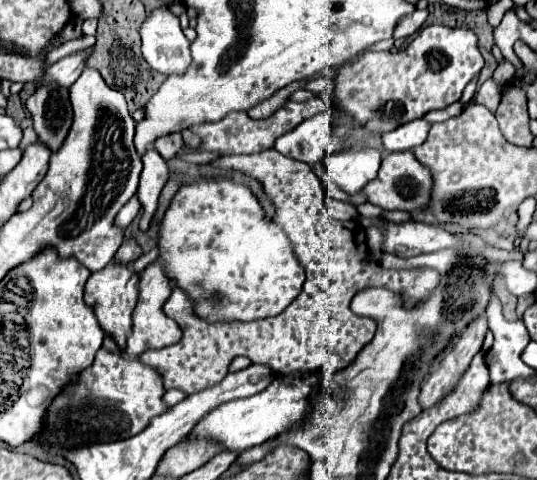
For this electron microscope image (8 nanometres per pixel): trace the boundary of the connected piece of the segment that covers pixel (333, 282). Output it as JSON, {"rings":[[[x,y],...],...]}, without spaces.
{"rings":[[[278,151],[256,155],[230,155],[214,161],[224,169],[238,169],[256,177],[276,205],[274,221],[282,225],[294,243],[296,255],[306,269],[302,293],[280,315],[254,323],[206,323],[192,311],[192,301],[182,289],[172,289],[164,313],[182,327],[182,339],[176,345],[158,351],[146,351],[140,361],[164,375],[166,389],[180,389],[188,395],[220,383],[234,357],[246,355],[252,363],[270,365],[276,375],[294,371],[328,369],[336,373],[348,367],[356,355],[374,337],[376,323],[370,317],[358,317],[350,311],[352,297],[366,287],[386,287],[400,293],[408,305],[428,297],[438,285],[440,273],[434,269],[384,269],[364,261],[366,243],[360,221],[336,221],[324,207],[324,187],[306,163],[288,159]]]}

